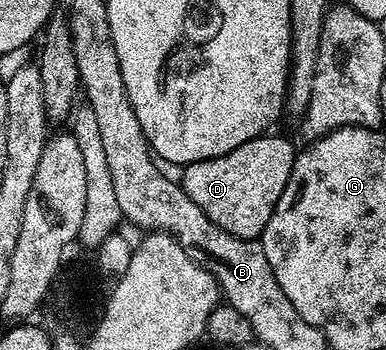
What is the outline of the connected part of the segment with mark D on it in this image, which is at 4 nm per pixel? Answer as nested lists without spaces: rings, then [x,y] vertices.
[[[270,135],[257,136],[228,154],[192,162],[182,169],[181,185],[188,198],[192,198],[216,226],[236,238],[258,240],[261,237],[292,174],[296,147],[282,136]]]

